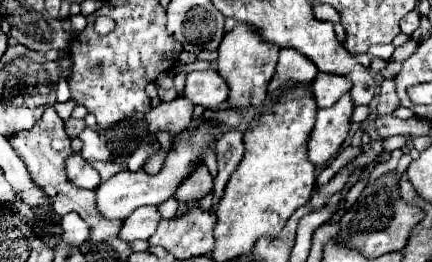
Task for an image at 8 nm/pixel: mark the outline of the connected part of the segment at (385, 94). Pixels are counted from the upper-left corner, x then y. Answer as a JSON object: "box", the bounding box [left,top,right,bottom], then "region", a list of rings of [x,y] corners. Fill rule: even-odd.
{"box":[377,79,400,116],"region":[[[386,79],[384,81],[385,82],[381,85],[379,94],[379,103],[377,107],[378,116],[392,114],[400,106],[395,82],[387,82],[394,80]]]}

